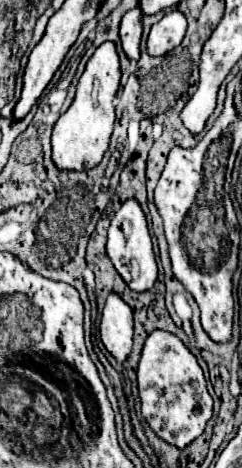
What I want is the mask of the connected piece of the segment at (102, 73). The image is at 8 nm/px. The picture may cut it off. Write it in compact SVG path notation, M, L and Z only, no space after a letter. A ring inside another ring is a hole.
M104 42L90 56L84 74L78 80L76 96L70 108L56 120L52 132L52 160L58 168L66 170L90 170L100 164L108 150L112 126L114 126L114 98L120 86L120 58L114 42Z

